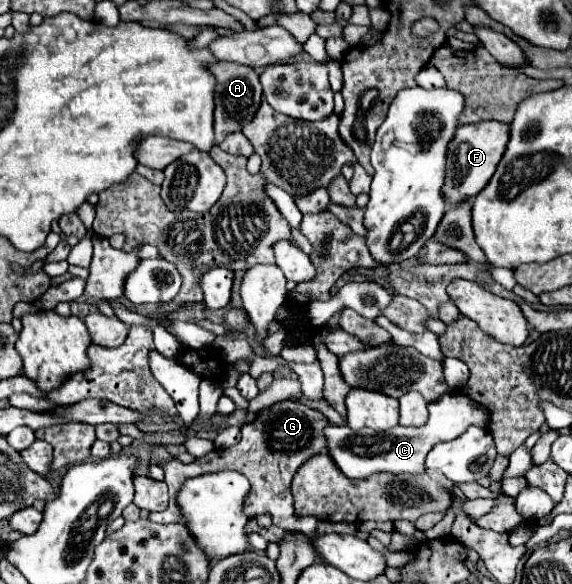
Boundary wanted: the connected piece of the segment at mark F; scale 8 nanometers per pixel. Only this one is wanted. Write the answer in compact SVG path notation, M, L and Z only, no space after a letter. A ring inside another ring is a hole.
M481 121L473 125L461 125L455 139L449 145L449 163L445 179L445 199L449 203L475 197L493 177L509 143L509 125L501 121Z

